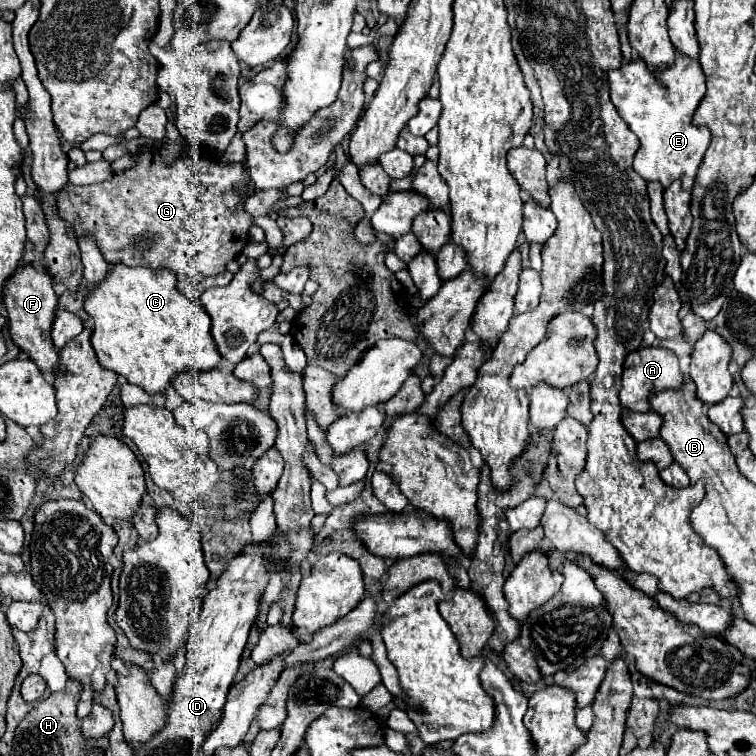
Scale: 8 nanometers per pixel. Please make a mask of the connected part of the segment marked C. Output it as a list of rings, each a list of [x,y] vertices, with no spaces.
[[[114,265],[110,277],[88,293],[84,309],[94,319],[92,345],[100,365],[126,377],[128,383],[142,387],[150,395],[162,395],[172,385],[172,379],[188,369],[212,371],[222,361],[210,335],[210,317],[206,309],[198,301],[192,301],[180,293],[176,289],[176,275],[166,269]]]

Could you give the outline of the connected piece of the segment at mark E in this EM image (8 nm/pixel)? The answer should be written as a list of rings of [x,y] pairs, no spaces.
[[[678,55],[670,69],[650,73],[646,63],[638,59],[610,71],[608,83],[612,103],[640,139],[640,149],[634,155],[634,171],[638,171],[644,181],[658,181],[662,187],[668,187],[672,181],[680,179],[682,189],[690,191],[702,163],[702,155],[710,143],[708,127],[692,125],[698,103],[706,95],[706,77],[700,63]]]

